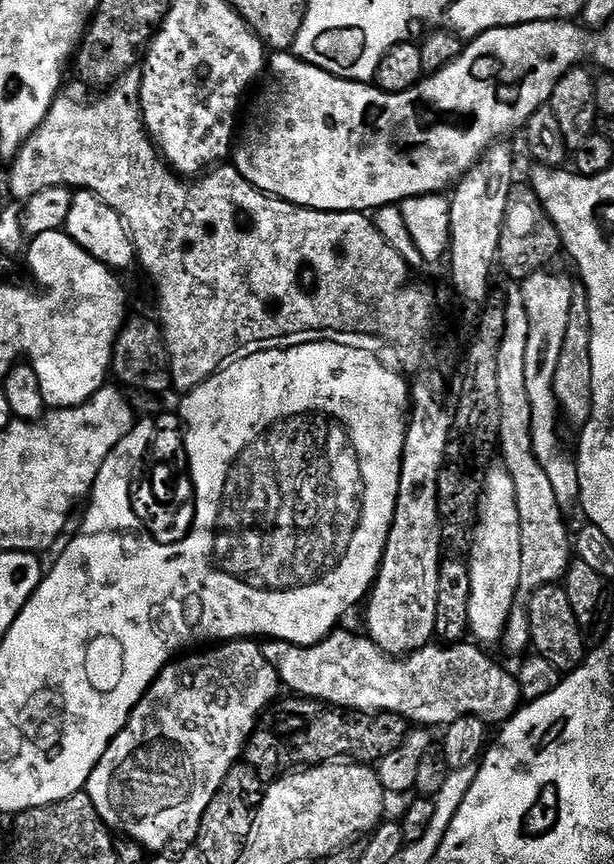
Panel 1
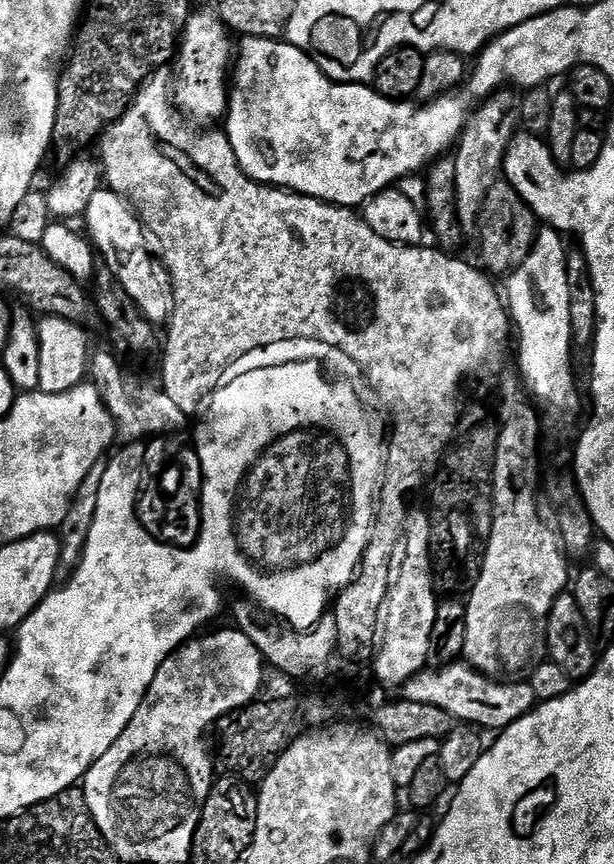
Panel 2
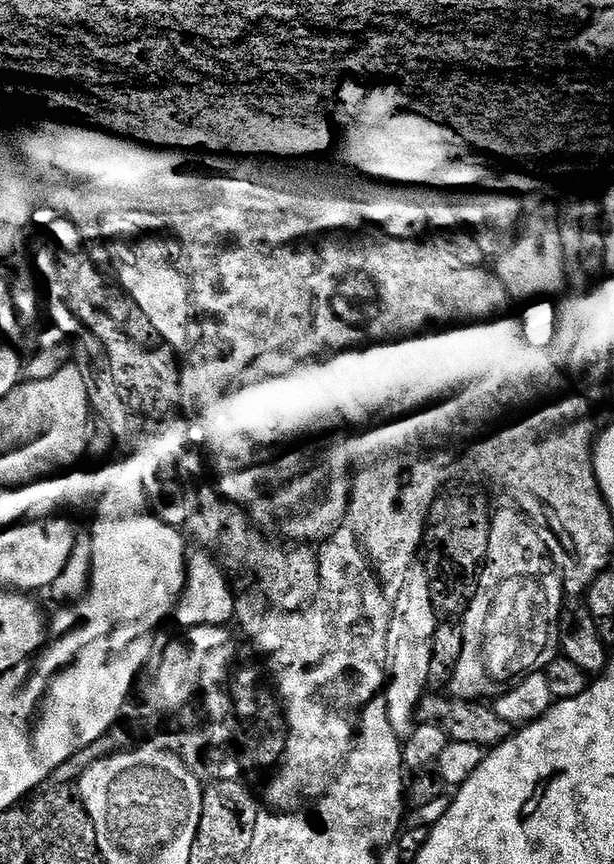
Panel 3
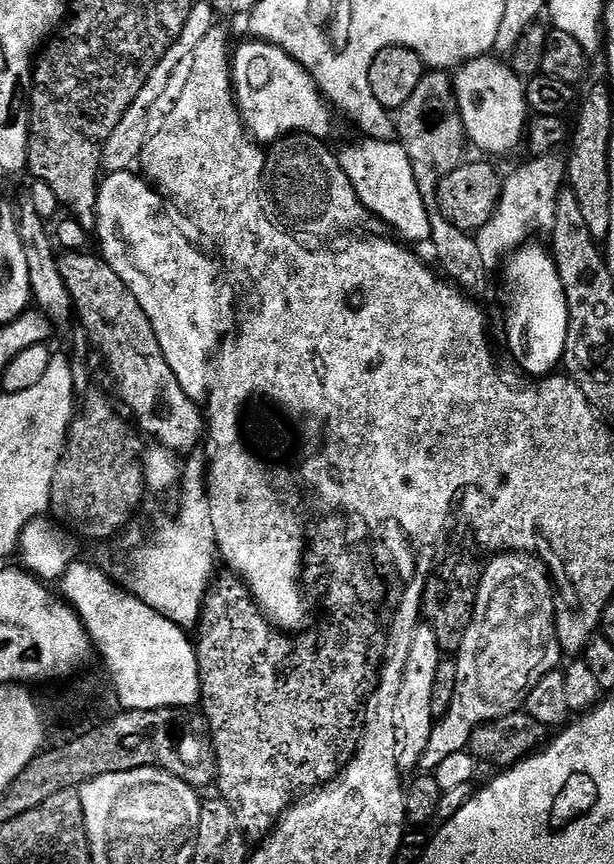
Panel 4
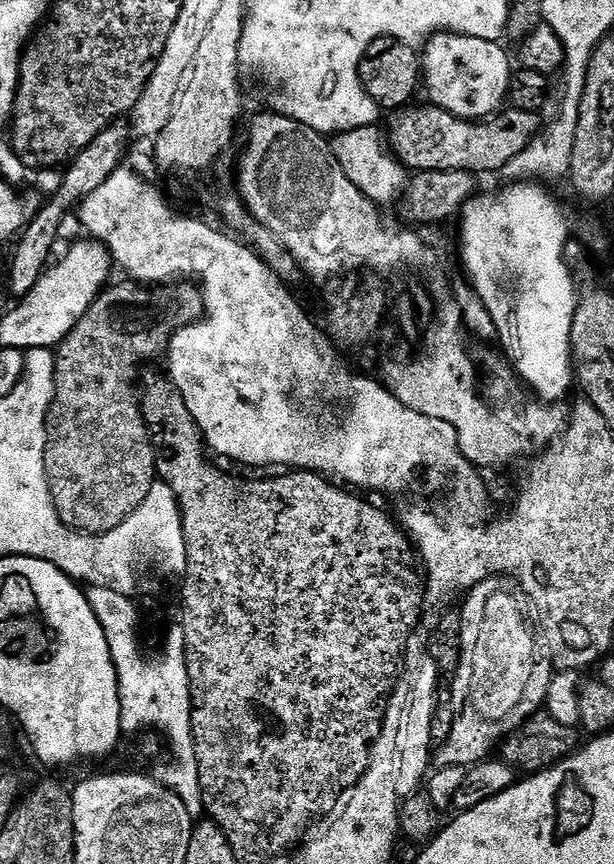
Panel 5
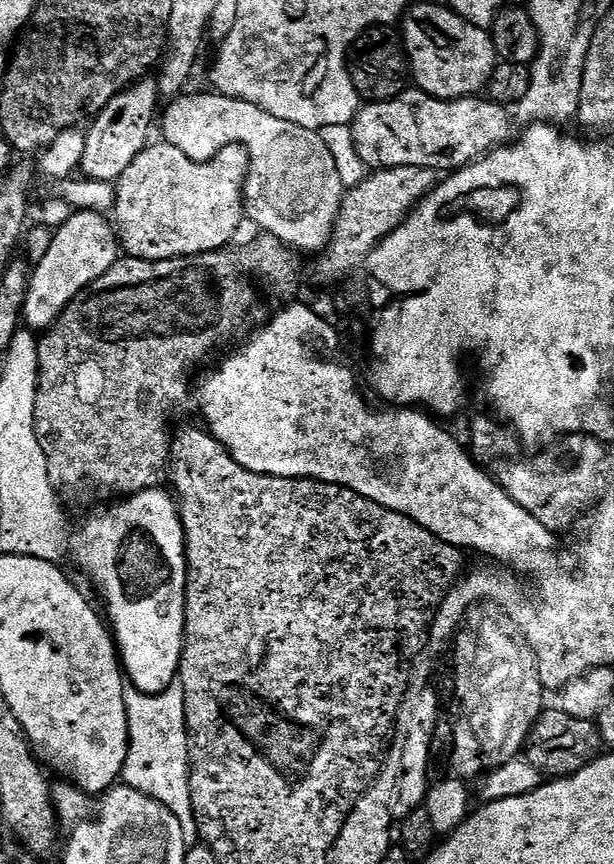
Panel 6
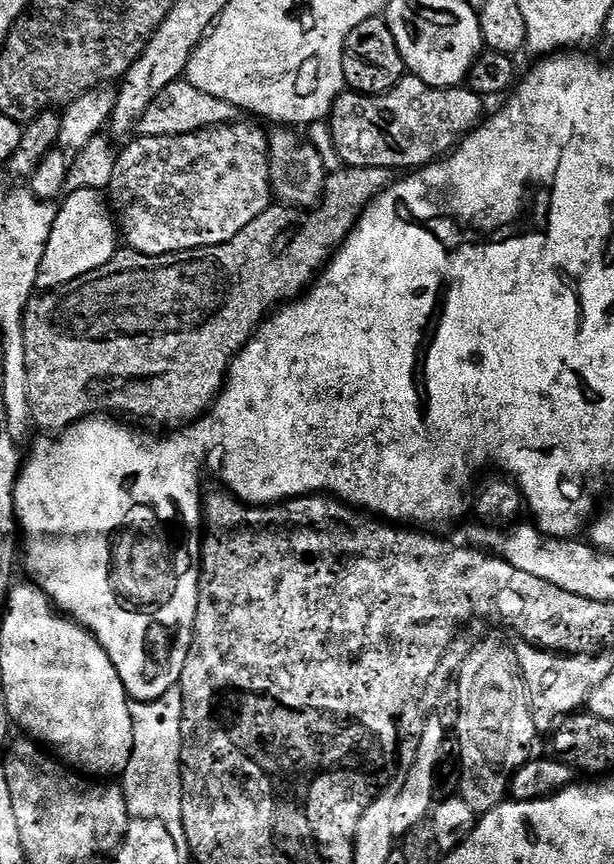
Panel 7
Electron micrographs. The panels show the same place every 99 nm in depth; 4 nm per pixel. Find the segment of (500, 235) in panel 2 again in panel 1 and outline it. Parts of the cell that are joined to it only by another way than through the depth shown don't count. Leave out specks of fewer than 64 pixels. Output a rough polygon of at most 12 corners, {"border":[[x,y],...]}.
{"border":[[512,187],[499,267],[512,282],[561,255],[532,187]]}

